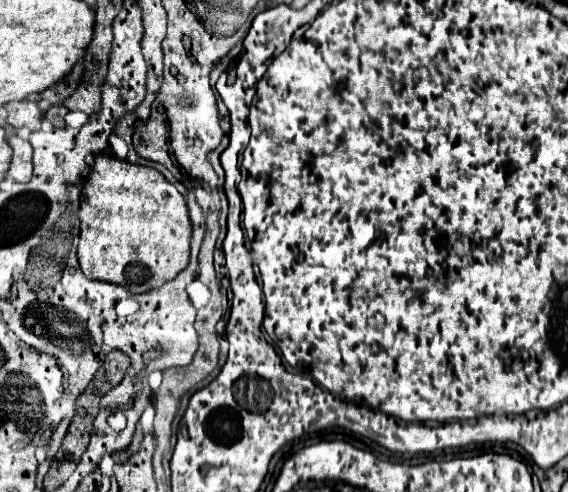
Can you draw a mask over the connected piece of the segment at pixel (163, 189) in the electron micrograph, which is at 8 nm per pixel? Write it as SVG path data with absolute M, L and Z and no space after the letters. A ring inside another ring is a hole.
M97 154L91 174L85 178L81 192L81 234L79 234L79 266L87 278L105 280L127 288L129 292L147 292L173 280L189 264L191 222L183 194L155 168L131 164L111 154Z

